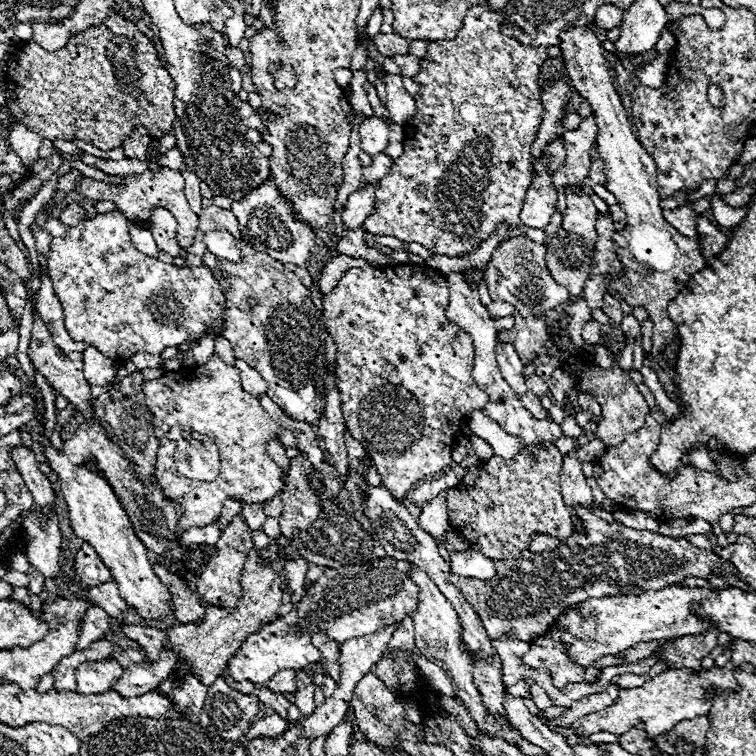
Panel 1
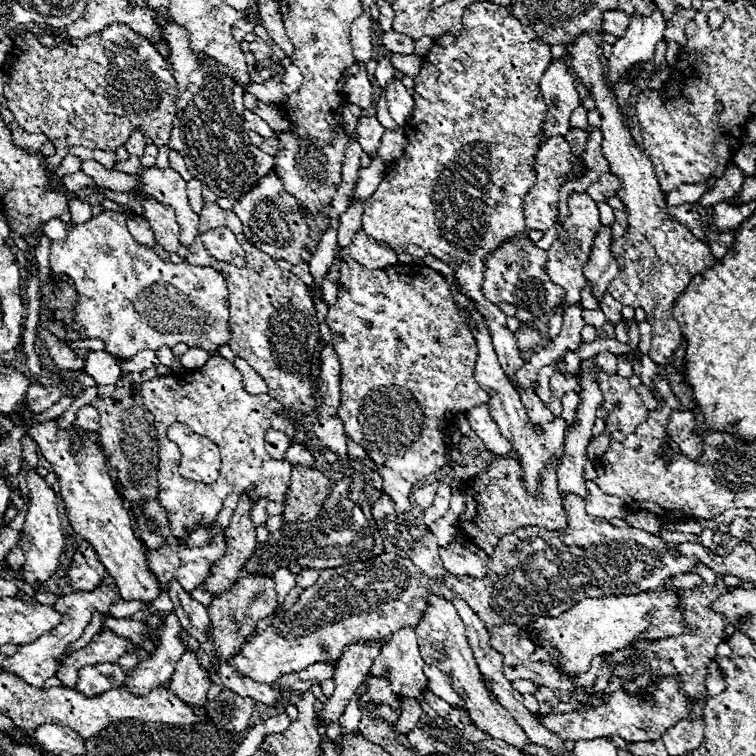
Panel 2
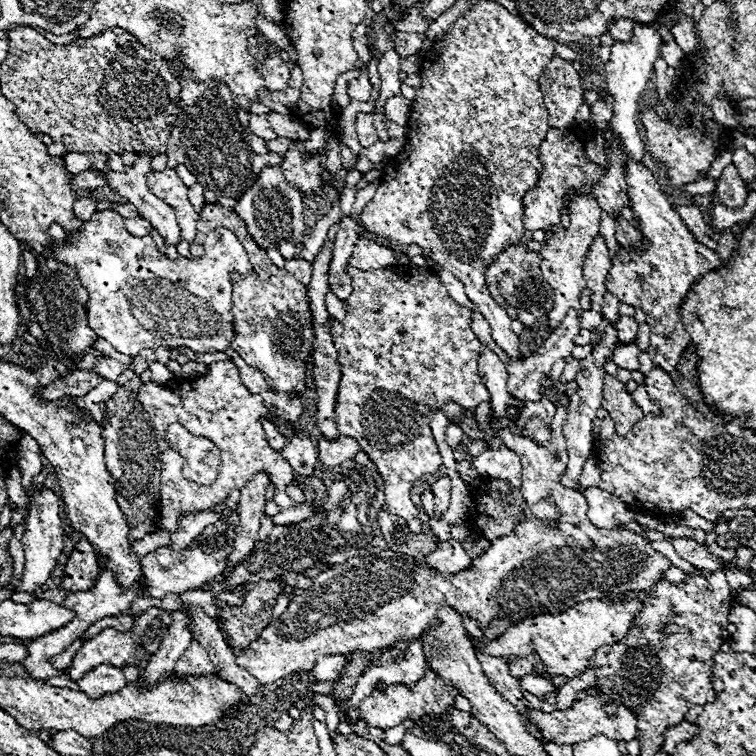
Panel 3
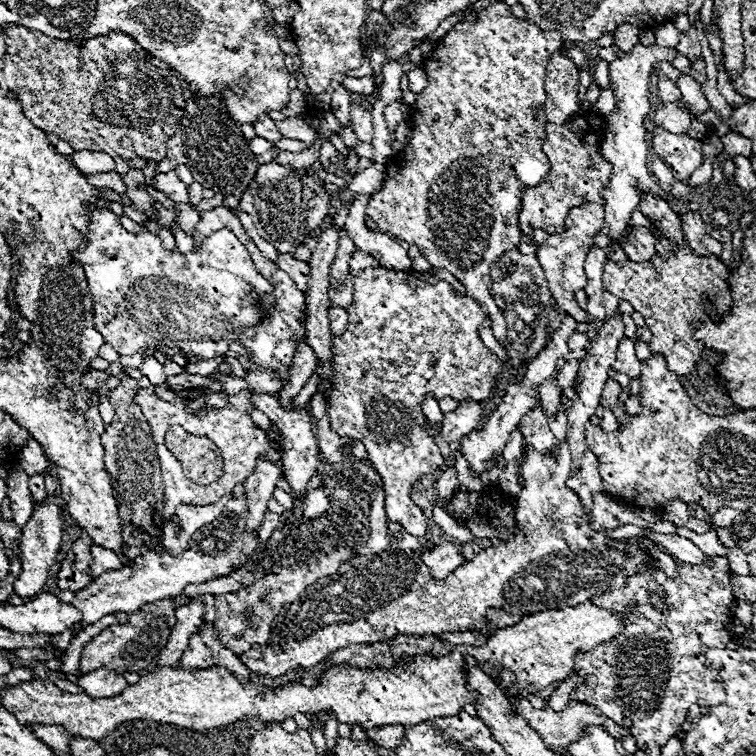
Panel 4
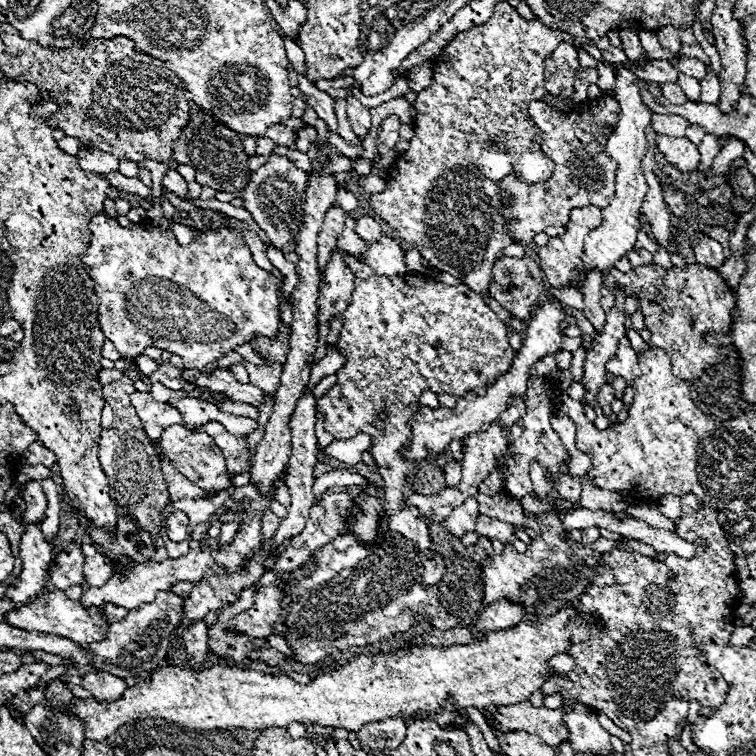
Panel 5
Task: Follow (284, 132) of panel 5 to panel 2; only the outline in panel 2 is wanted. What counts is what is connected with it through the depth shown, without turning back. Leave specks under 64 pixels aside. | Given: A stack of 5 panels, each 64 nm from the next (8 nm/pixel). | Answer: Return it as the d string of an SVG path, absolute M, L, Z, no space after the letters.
M250 110L244 112L244 128L260 134L262 138L272 138L272 136L274 136L274 132L270 130L270 126L268 126L258 114L254 114L254 112L250 112Z

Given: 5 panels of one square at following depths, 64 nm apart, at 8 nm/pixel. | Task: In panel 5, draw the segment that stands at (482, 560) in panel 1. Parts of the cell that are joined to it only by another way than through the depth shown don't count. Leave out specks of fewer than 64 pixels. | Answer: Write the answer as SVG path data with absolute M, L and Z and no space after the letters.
M424 558L422 560L422 566L424 566L424 572L422 572L422 582L424 582L424 586L434 586L434 584L438 584L440 582L440 578L444 576L444 570L446 570L446 560L444 558L432 558L432 560L428 560L428 558Z

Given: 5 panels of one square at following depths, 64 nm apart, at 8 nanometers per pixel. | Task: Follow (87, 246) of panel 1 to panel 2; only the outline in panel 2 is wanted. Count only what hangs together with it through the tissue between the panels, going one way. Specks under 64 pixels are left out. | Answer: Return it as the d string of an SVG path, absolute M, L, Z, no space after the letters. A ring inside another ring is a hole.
M104 210L88 222L72 226L66 240L52 240L50 250L52 272L58 276L68 274L80 292L76 322L86 330L84 336L104 340L108 352L118 358L128 360L144 348L156 352L160 346L172 348L176 344L186 344L188 348L198 346L208 352L216 352L222 344L228 344L228 286L222 272L212 266L192 266L184 260L180 264L162 260L154 250L140 246L130 236L126 218L120 212ZM158 282L178 286L178 290L190 298L190 306L198 306L198 310L206 314L202 330L186 330L186 334L158 334L158 330L154 330L154 326L134 310L138 294L142 294L142 290L150 290L150 286L158 286Z

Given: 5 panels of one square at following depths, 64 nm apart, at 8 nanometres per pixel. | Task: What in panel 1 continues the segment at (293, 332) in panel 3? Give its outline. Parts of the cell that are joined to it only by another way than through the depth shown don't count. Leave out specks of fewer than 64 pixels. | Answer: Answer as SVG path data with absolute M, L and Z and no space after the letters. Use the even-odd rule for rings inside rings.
M212 200L202 202L202 214L198 222L196 242L186 248L186 264L208 266L220 280L226 296L224 338L230 340L236 358L260 372L268 384L268 396L294 420L316 424L322 416L324 400L316 394L314 378L326 370L324 354L324 322L312 304L310 290L300 282L294 272L288 272L282 262L270 258L264 252L256 252L244 244L238 230L238 220L230 210L218 208ZM210 230L230 232L242 252L242 262L220 260L208 252L204 234Z

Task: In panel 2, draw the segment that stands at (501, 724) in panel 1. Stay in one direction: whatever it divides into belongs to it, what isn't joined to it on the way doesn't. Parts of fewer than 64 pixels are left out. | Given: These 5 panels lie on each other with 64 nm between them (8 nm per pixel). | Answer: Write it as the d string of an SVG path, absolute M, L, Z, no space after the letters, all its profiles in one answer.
M430 596L428 600L430 600L430 608L424 614L424 618L416 630L418 646L420 646L424 662L430 666L436 666L448 678L454 692L466 702L470 718L482 730L486 730L486 734L492 734L494 738L502 738L504 742L510 742L510 746L522 750L526 744L530 744L530 740L524 734L524 730L520 728L520 724L512 718L512 714L498 700L490 698L484 682L480 680L482 674L478 670L474 654L470 650L470 644L466 638L466 628L464 628L464 622L460 620L460 616L456 614L456 608L448 600L438 598L438 596Z

